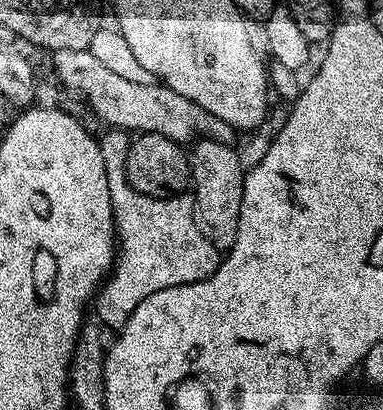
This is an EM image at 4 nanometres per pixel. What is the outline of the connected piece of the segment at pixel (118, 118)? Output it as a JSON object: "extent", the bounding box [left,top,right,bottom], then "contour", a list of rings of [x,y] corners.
{"extent":[52,49,235,145],"contour":[[[59,49],[52,52],[53,71],[57,79],[69,91],[82,95],[89,102],[89,107],[105,123],[113,127],[122,127],[132,133],[159,133],[171,141],[185,145],[198,137],[214,139],[220,143],[232,144],[235,132],[227,121],[219,121],[211,113],[204,111],[199,105],[187,101],[187,97],[179,97],[170,87],[163,83],[136,83],[119,77],[107,65],[102,65],[90,51],[75,49]]]}

